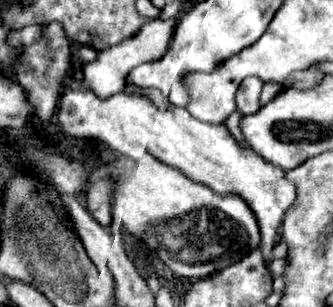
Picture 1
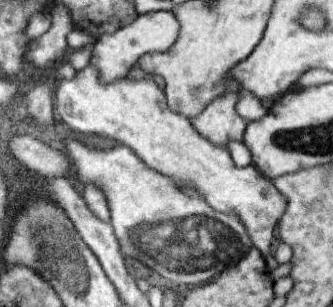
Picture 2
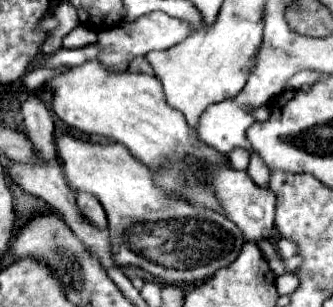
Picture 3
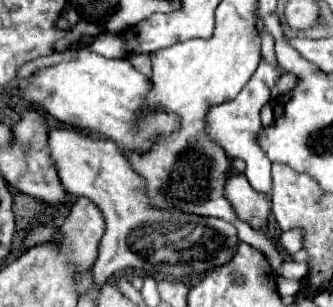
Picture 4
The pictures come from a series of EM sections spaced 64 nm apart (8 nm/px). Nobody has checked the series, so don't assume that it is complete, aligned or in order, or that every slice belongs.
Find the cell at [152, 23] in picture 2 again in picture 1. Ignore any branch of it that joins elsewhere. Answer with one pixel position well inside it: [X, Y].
[108, 76]

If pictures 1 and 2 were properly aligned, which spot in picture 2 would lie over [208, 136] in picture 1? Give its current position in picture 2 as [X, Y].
[206, 145]

